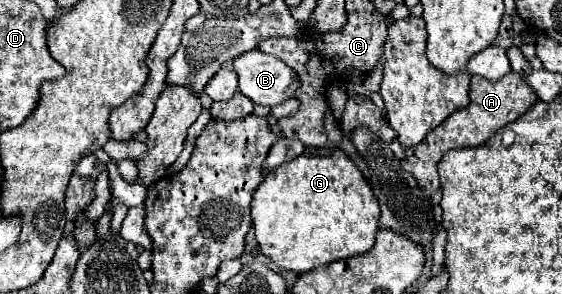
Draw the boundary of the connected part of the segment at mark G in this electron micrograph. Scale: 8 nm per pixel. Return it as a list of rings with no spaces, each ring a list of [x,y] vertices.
[[[330,149],[324,157],[314,157],[304,151],[300,157],[272,169],[254,189],[250,209],[260,251],[280,269],[290,269],[298,275],[370,251],[374,247],[380,221],[380,205],[372,187],[342,149]]]

